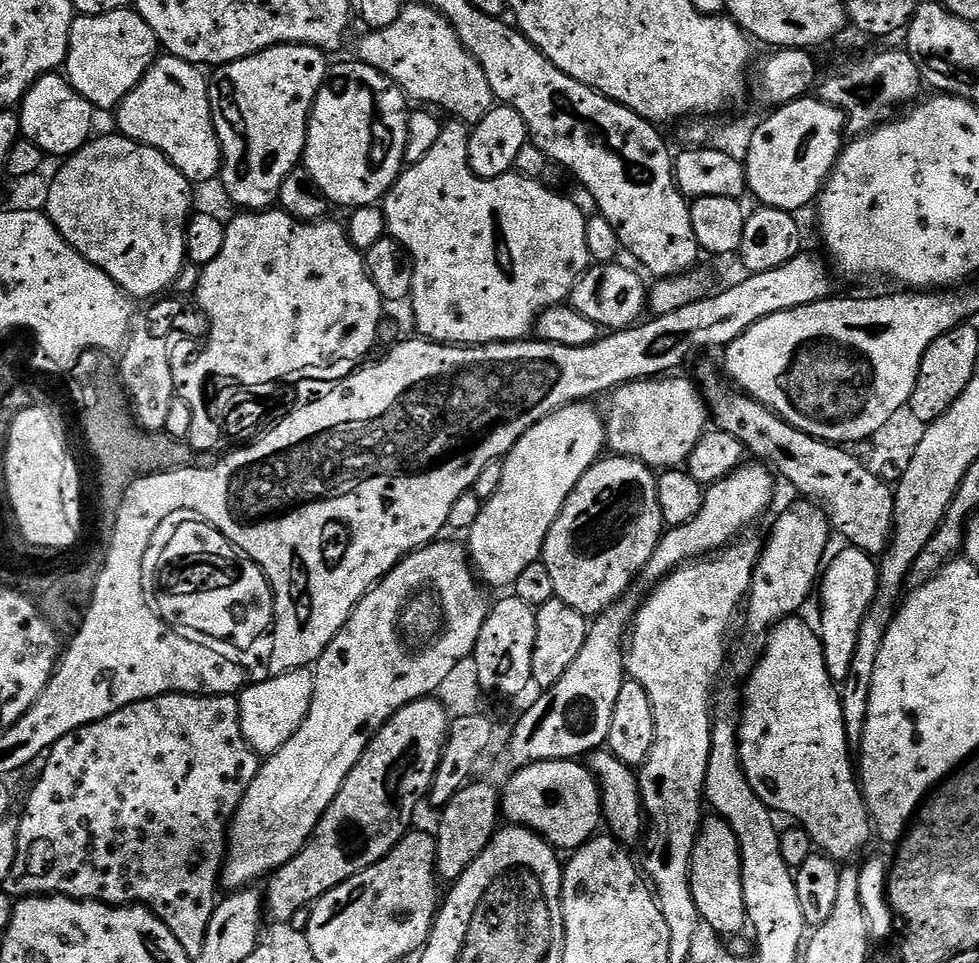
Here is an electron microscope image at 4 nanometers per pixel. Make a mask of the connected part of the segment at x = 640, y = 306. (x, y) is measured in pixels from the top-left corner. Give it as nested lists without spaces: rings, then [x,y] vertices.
[[[624,262],[593,263],[574,286],[570,297],[571,308],[578,310],[578,314],[586,314],[586,318],[594,321],[601,330],[631,328],[641,323],[645,315],[643,312],[648,308],[650,288],[647,283],[644,285],[645,277],[635,267],[632,268],[627,268]]]

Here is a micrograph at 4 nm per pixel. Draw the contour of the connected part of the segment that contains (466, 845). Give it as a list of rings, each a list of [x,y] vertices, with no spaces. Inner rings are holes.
[[[477,779],[475,782],[469,782],[450,798],[450,802],[445,804],[439,813],[440,825],[434,829],[436,838],[436,875],[441,881],[454,882],[461,876],[468,867],[486,850],[486,846],[492,841],[492,837],[498,831],[496,824],[496,815],[499,817],[502,812],[502,792],[499,787],[495,788],[488,780]]]

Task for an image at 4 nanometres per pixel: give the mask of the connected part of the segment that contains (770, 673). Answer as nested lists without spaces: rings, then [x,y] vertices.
[[[789,618],[782,620],[773,628],[771,634],[768,636],[768,644],[764,647],[764,654],[760,657],[760,663],[756,665],[756,669],[743,685],[742,707],[738,721],[740,761],[744,767],[746,778],[750,782],[750,786],[754,786],[754,794],[758,794],[758,798],[762,798],[765,806],[771,808],[773,813],[779,814],[781,817],[783,817],[782,815],[789,816],[792,819],[789,821],[795,822],[799,827],[806,829],[810,834],[813,845],[823,855],[831,856],[837,862],[852,862],[855,861],[852,859],[867,846],[868,839],[873,839],[874,825],[870,819],[868,806],[864,803],[864,794],[861,785],[858,783],[858,772],[854,767],[853,753],[852,756],[848,753],[850,745],[844,719],[842,718],[840,694],[837,685],[833,683],[830,674],[827,672],[826,658],[823,656],[823,642],[820,640],[817,629],[813,625],[811,628],[806,621],[800,619]]]

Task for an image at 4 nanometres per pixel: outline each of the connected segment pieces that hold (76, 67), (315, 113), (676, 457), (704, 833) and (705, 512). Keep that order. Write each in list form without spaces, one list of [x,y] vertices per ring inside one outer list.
[[[132,8],[97,16],[77,15],[72,21],[66,75],[72,88],[89,100],[93,109],[119,108],[126,94],[142,82],[157,59],[158,41],[154,30],[150,30],[148,23]]]
[[[359,62],[331,65],[328,78],[312,104],[312,116],[308,119],[308,141],[302,157],[303,167],[307,168],[314,182],[318,182],[329,202],[333,205],[345,204],[348,210],[355,210],[383,201],[406,164],[408,104],[409,97],[385,72]]]
[[[653,378],[636,380],[633,384],[624,384],[612,389],[608,400],[608,412],[604,416],[606,448],[617,456],[631,456],[640,460],[653,470],[672,470],[683,465],[694,446],[700,441],[710,424],[708,405],[704,403],[701,389],[688,380],[668,380],[672,378]]]
[[[715,814],[709,815],[700,825],[692,855],[692,893],[701,921],[714,926],[720,937],[732,938],[743,933],[740,931],[746,928],[748,911],[744,909],[738,838],[732,827]]]
[[[745,462],[717,484],[707,485],[702,510],[698,510],[698,514],[690,518],[690,522],[665,531],[650,562],[646,562],[642,580],[645,580],[648,586],[655,586],[680,565],[727,548],[743,533],[740,532],[743,528],[750,527],[771,506],[772,495],[776,492],[775,483],[777,484],[777,481],[773,473],[765,465]]]

